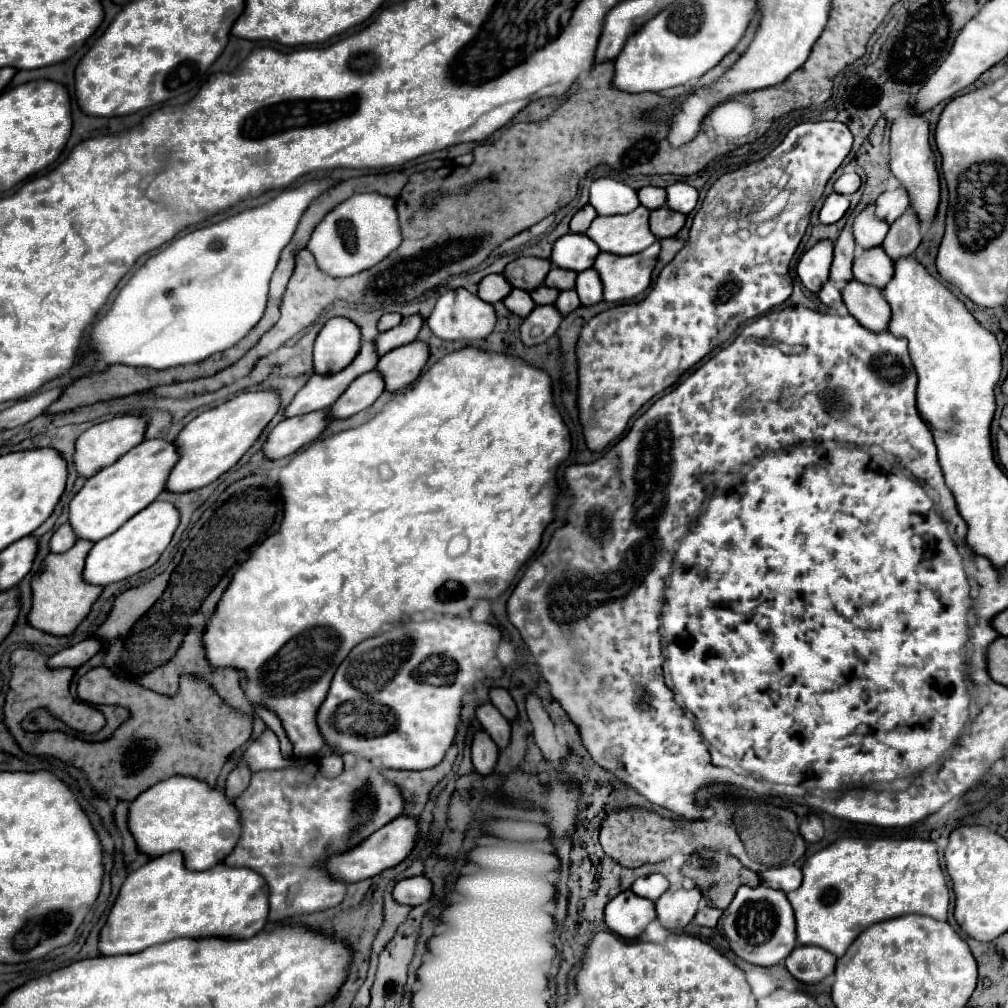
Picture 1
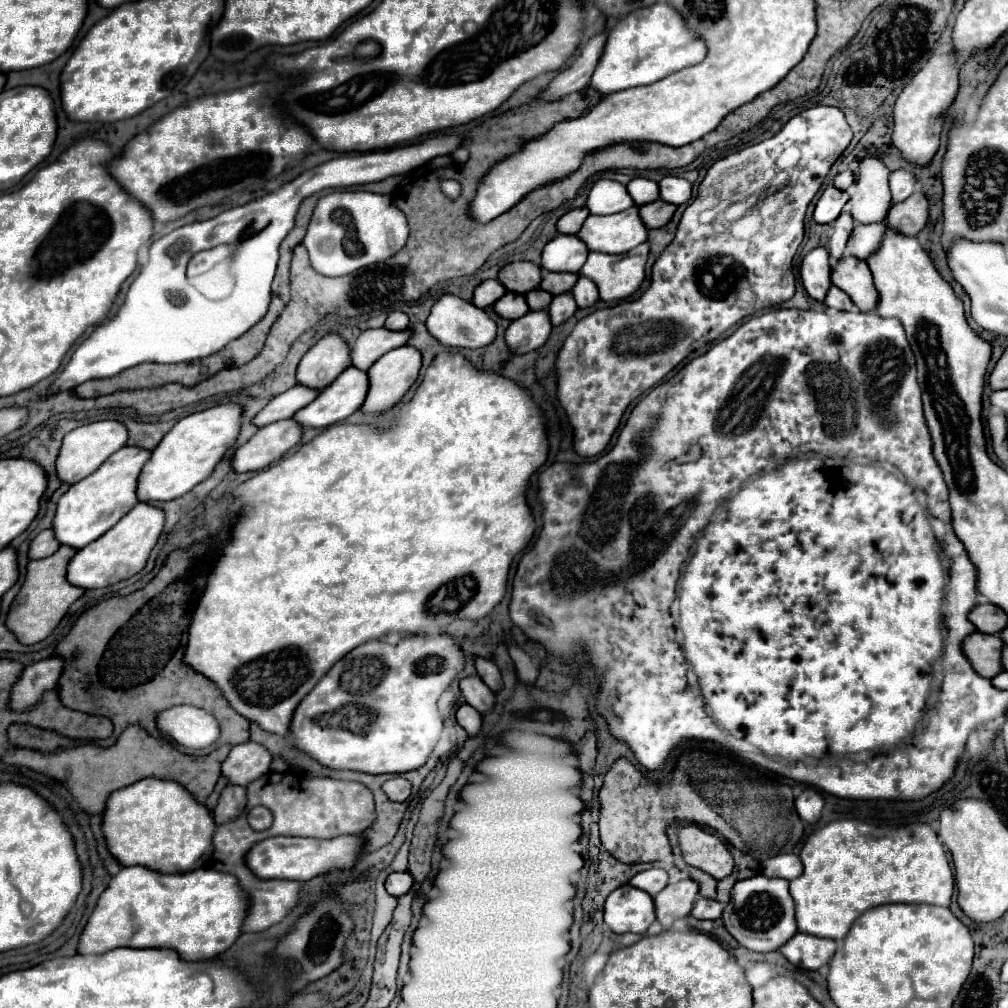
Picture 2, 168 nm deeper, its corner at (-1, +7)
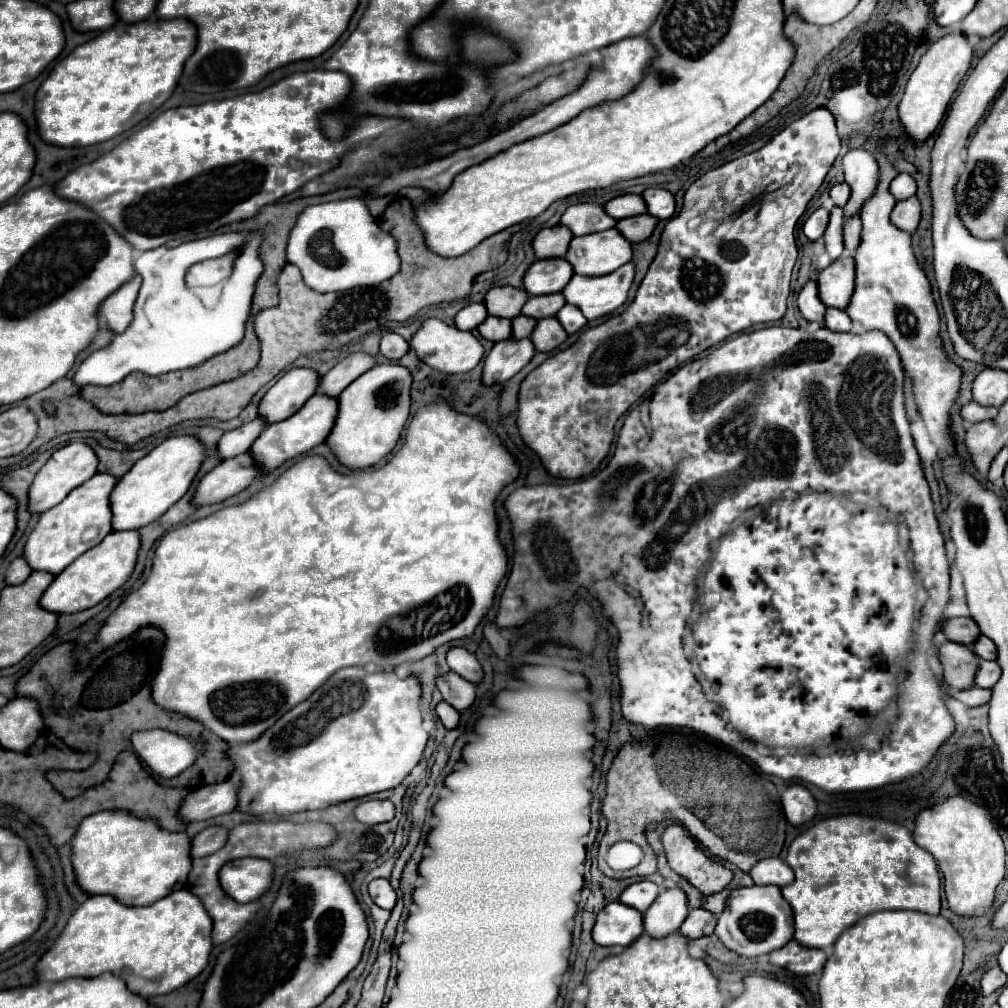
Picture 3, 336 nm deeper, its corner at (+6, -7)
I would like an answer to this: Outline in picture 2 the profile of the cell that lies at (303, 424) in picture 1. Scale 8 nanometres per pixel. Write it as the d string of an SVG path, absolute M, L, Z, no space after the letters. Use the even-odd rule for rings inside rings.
M278 420L260 428L244 446L236 448L232 456L232 470L236 474L242 472L258 472L280 460L286 450L298 444L302 436L302 428L294 420Z

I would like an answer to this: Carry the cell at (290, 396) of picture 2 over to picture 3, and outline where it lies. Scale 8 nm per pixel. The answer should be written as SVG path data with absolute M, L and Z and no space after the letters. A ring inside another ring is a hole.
M255 418L253 422L243 424L241 428L225 432L223 438L219 440L219 456L225 460L225 458L233 458L237 454L247 452L265 428L267 428L265 418Z

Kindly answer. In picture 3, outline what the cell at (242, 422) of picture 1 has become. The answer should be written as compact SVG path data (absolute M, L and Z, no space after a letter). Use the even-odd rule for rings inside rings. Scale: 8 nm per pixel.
M171 436L153 448L119 480L111 494L113 530L139 530L163 516L187 494L205 456L205 444L197 436Z

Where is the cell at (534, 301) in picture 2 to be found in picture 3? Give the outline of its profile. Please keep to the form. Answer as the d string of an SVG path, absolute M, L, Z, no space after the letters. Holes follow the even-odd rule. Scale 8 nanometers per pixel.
M519 314L517 318L513 318L513 338L527 338L531 336L531 332L535 330L537 320Z

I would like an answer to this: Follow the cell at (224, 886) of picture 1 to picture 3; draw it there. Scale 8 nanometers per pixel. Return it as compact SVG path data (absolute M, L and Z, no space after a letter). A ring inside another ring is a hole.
M177 890L149 906L125 906L113 896L91 896L69 918L55 946L37 964L39 980L59 982L73 976L99 976L111 972L127 982L131 992L143 998L167 994L199 976L213 950L209 942L209 914L189 894Z

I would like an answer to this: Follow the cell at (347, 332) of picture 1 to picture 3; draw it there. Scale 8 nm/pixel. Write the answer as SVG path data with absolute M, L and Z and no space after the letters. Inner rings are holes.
M291 368L263 396L259 416L269 424L293 416L313 394L317 394L319 380L321 376L311 368Z

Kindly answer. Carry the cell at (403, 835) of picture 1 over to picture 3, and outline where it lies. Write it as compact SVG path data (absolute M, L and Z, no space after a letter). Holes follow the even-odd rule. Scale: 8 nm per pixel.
M239 858L227 862L219 872L221 888L237 902L259 900L271 890L275 864L265 858Z

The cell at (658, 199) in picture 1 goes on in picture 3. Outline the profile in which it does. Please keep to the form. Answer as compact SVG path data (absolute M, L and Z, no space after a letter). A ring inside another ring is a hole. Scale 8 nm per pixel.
M621 194L613 200L609 200L605 204L605 210L615 220L621 220L621 218L631 218L631 216L637 216L637 214L645 214L647 206L645 206L645 200L639 194Z

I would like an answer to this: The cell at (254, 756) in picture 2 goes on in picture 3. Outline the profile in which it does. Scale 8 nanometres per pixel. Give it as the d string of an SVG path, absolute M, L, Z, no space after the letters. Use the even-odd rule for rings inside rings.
M229 778L193 790L181 806L181 818L187 822L209 820L225 812L233 812L239 804L239 780Z

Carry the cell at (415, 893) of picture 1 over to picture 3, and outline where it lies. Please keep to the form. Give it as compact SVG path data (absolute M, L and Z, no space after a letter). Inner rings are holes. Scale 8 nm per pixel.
M377 878L369 884L369 894L373 898L373 902L385 910L391 910L395 906L395 890L391 888L389 880L385 878Z

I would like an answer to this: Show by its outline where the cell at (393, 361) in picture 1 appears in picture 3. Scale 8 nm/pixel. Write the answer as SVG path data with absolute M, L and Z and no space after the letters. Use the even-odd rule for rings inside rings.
M391 362L373 366L341 392L337 422L327 438L327 444L333 448L333 452L345 466L349 468L371 466L395 448L401 430L409 418L411 406L409 390L411 390L409 370L401 364ZM385 390L393 400L383 398Z

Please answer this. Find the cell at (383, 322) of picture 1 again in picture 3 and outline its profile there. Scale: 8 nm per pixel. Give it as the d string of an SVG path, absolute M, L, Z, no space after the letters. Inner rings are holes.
M385 332L383 334L383 338L381 338L381 354L383 356L387 356L391 360L397 360L407 350L409 350L409 342L403 336L399 336L395 332Z

